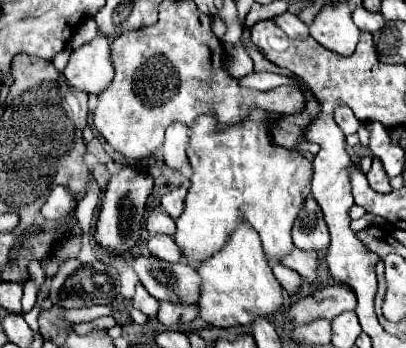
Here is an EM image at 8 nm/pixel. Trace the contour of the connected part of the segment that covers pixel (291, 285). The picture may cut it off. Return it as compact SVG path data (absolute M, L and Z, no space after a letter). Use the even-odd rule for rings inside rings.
M273 263L273 273L277 277L277 281L281 283L281 287L289 293L289 295L295 295L299 291L299 285L301 285L301 277L299 273L295 273L293 269L287 269L285 265L281 263Z

